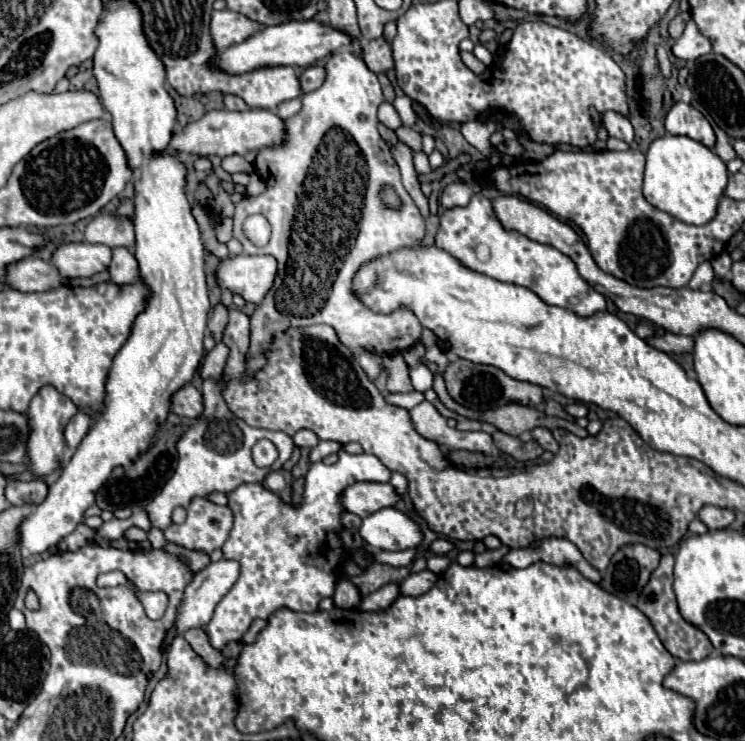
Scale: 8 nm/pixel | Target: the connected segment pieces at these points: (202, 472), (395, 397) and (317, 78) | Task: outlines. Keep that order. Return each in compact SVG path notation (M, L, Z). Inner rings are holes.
M204 379L202 385L202 397L204 397L204 413L196 423L180 437L176 443L178 449L178 467L174 475L166 481L164 489L144 507L148 513L148 519L158 529L168 529L172 525L172 511L176 507L188 507L194 497L208 497L214 491L230 493L232 489L244 485L244 483L258 483L262 481L270 471L282 469L282 465L290 459L294 443L286 433L280 431L268 431L268 429L254 429L242 419L238 419L226 405L224 397L224 379ZM260 439L270 439L278 449L278 459L266 467L260 469L252 461L252 447Z
M386 393L386 401L390 405L402 407L402 409L414 409L418 403L424 401L424 393Z
M306 67L304 73L300 75L300 87L302 93L310 93L314 89L318 89L324 81L324 69L322 67Z

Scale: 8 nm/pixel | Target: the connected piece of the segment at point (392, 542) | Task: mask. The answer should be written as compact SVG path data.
M394 507L380 509L364 517L360 523L360 537L370 547L386 551L402 551L418 547L422 541L418 525L408 515L404 515Z

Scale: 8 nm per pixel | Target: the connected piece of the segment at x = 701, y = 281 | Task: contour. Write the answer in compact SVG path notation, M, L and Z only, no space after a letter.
M704 261L704 263L696 269L694 277L690 279L690 287L692 287L692 289L708 287L712 281L714 281L714 271L712 271L712 265L710 265L708 261Z

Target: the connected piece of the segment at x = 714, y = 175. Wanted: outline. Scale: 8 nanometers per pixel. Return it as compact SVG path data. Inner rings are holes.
M664 135L652 141L646 153L644 197L654 207L692 225L704 225L716 215L716 205L728 183L726 163L690 137Z

